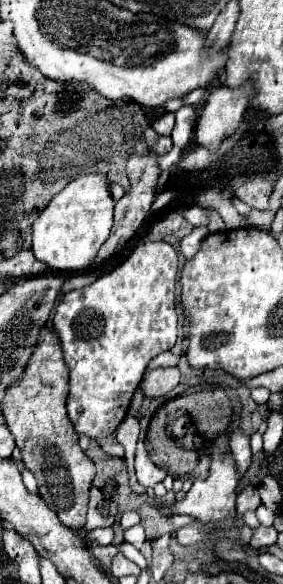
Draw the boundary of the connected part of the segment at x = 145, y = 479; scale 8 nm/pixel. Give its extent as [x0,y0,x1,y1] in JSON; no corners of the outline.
[136,442,166,488]

